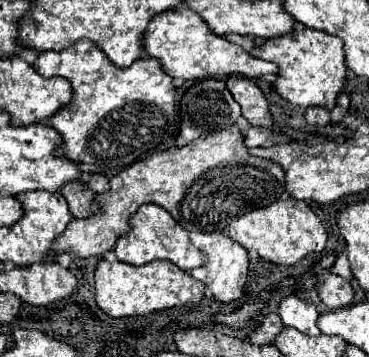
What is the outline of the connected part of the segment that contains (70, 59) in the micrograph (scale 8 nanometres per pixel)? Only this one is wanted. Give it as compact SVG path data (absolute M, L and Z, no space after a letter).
M80 39L64 51L40 53L32 67L42 77L64 77L72 85L72 101L48 119L48 125L62 135L62 145L54 151L56 157L66 157L74 163L90 163L98 169L98 173L114 177L122 169L122 165L132 165L154 155L154 151L166 151L174 145L174 137L180 127L174 99L176 91L172 79L160 73L160 67L156 67L156 61L152 61L152 57L140 57L130 67L120 69L112 65L92 41Z

